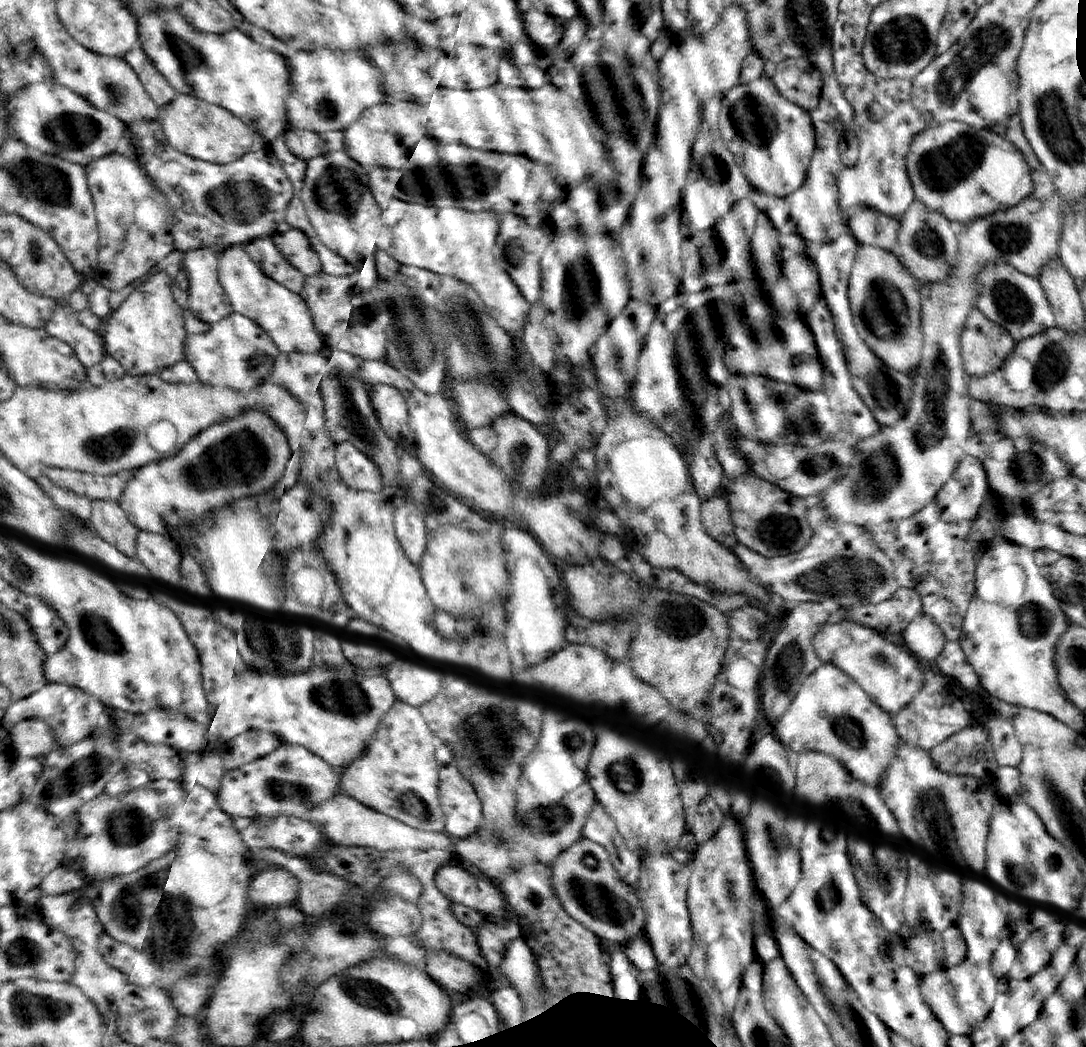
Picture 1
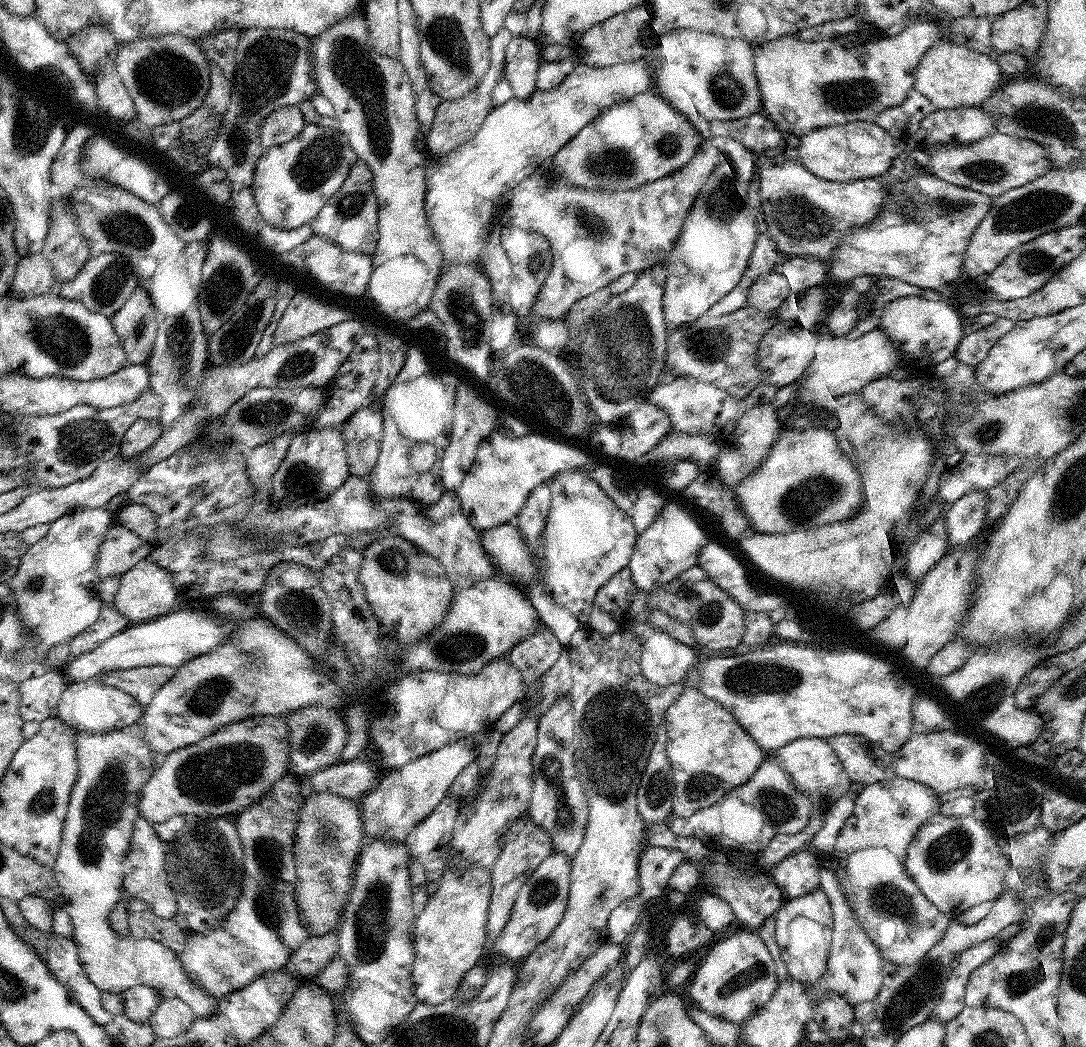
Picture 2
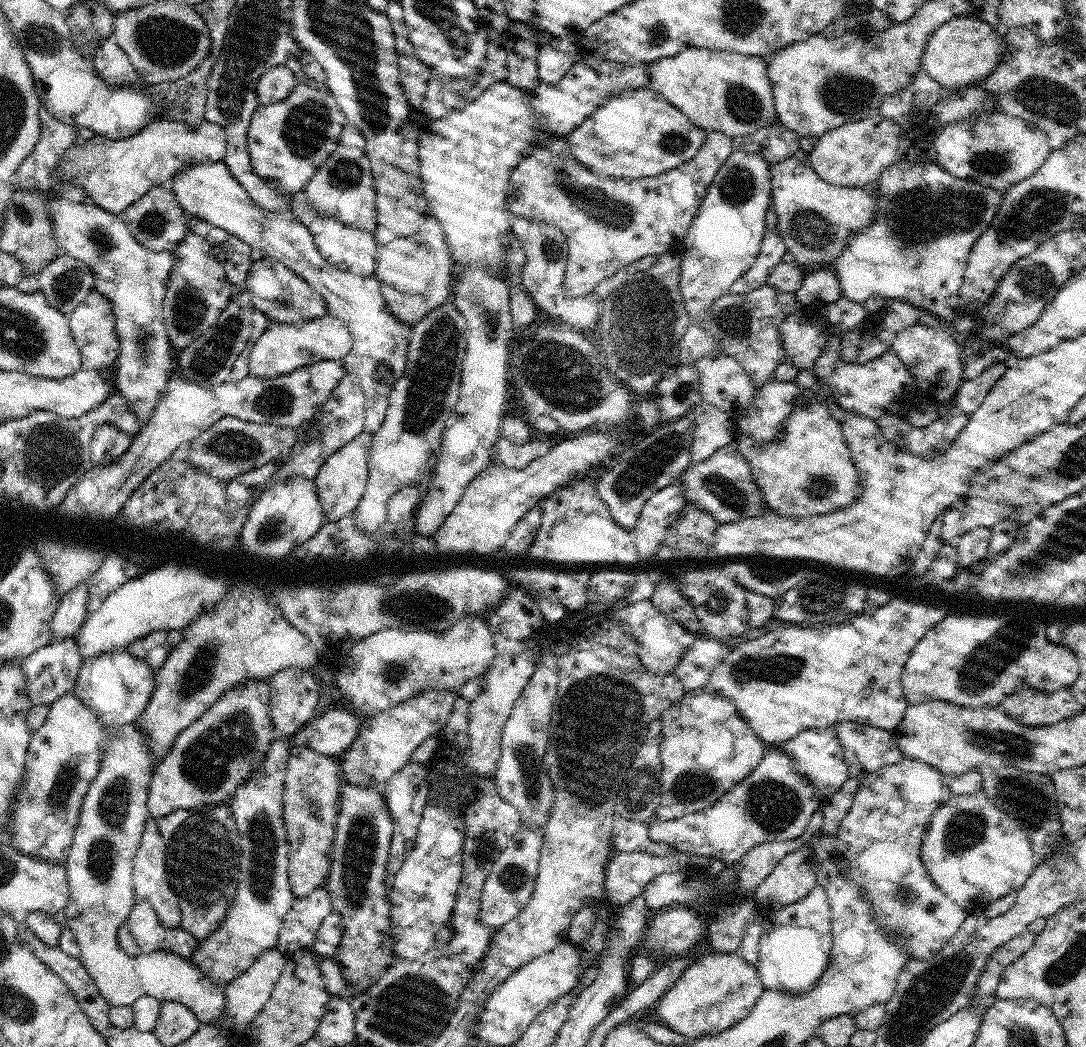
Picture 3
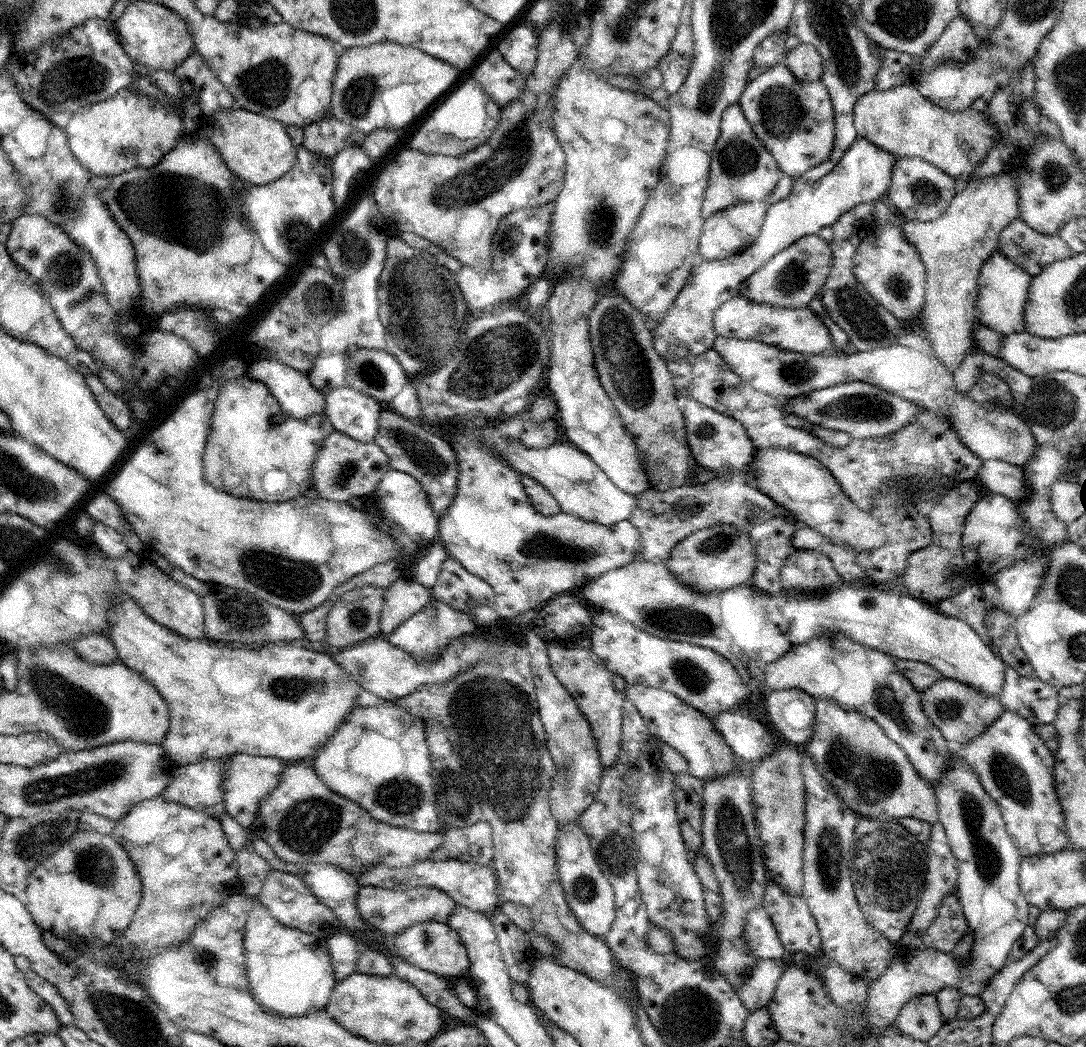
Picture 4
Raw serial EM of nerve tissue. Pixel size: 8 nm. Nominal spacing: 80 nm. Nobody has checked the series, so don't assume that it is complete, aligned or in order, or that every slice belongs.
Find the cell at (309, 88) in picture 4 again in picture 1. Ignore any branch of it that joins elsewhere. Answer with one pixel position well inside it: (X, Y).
(247, 80)

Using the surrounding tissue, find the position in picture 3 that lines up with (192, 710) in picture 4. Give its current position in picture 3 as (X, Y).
(877, 674)

